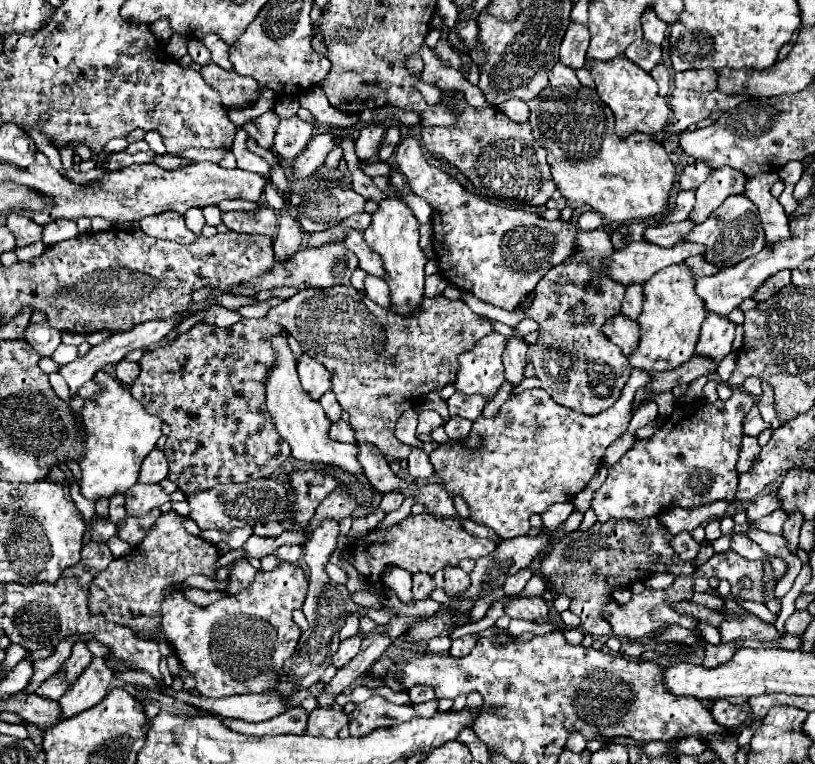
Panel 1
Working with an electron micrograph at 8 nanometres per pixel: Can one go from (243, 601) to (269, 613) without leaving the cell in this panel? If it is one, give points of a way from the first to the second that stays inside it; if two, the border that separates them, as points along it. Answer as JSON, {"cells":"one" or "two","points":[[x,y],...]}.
{"cells":"one","points":[[255,611]]}

